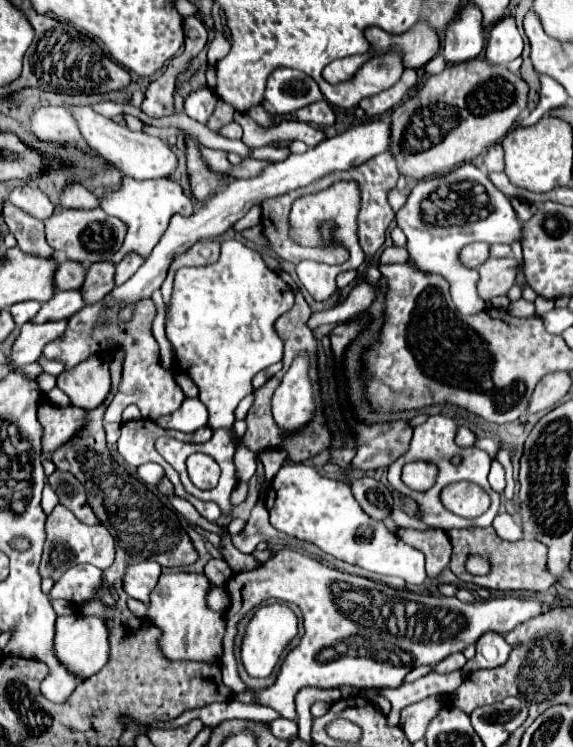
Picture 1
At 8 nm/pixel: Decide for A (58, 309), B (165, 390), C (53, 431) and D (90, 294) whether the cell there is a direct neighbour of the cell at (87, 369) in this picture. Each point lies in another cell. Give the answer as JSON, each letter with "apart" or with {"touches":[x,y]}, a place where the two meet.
{"A":"apart","B":{"touches":[88,357]},"C":{"touches":[78,407]},"D":"apart"}

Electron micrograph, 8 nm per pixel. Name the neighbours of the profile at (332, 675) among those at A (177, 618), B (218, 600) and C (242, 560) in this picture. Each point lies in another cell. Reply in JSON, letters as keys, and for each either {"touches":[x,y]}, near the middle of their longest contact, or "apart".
{"A":{"touches":[223,637]},"B":{"touches":[228,598]},"C":{"touches":[248,570]}}

